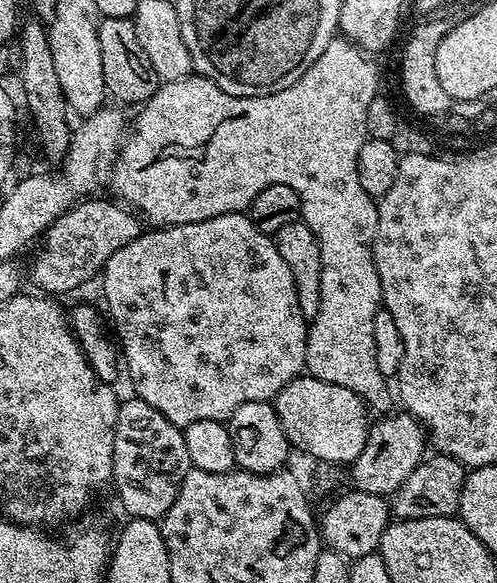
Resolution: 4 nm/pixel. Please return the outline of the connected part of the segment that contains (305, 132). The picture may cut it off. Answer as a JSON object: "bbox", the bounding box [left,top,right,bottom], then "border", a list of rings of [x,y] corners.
{"bbox":[109,36,393,416],"border":[[[337,36],[331,41],[329,48],[325,48],[325,52],[321,52],[319,59],[307,69],[305,76],[301,76],[301,80],[297,80],[297,84],[289,84],[289,88],[281,88],[281,92],[273,92],[265,96],[233,96],[229,92],[217,88],[217,84],[213,84],[213,80],[196,73],[192,73],[191,77],[185,80],[164,82],[148,102],[142,103],[140,110],[143,111],[136,116],[135,127],[132,130],[130,127],[129,133],[122,141],[109,171],[109,179],[111,178],[112,192],[110,191],[110,193],[122,205],[134,210],[140,219],[151,228],[193,224],[201,220],[209,220],[213,216],[225,216],[226,214],[242,214],[250,211],[253,200],[257,200],[257,196],[261,192],[265,192],[265,188],[269,188],[269,184],[289,184],[289,188],[293,188],[293,192],[297,192],[303,205],[302,222],[317,236],[317,244],[321,248],[321,264],[323,265],[321,268],[321,302],[317,308],[317,316],[310,319],[307,327],[306,373],[317,380],[325,380],[329,384],[341,384],[341,388],[349,388],[363,399],[368,411],[375,413],[376,410],[376,415],[383,416],[392,409],[393,390],[392,387],[391,390],[387,387],[388,379],[377,368],[377,348],[373,340],[373,320],[377,320],[377,312],[381,309],[383,300],[381,280],[377,276],[377,268],[375,267],[375,233],[377,232],[379,208],[376,199],[372,198],[369,192],[365,192],[365,188],[361,188],[361,176],[357,176],[357,156],[369,137],[367,133],[369,104],[373,104],[373,100],[380,93],[379,70],[371,58],[374,57],[368,56],[360,50],[354,42]]]}

